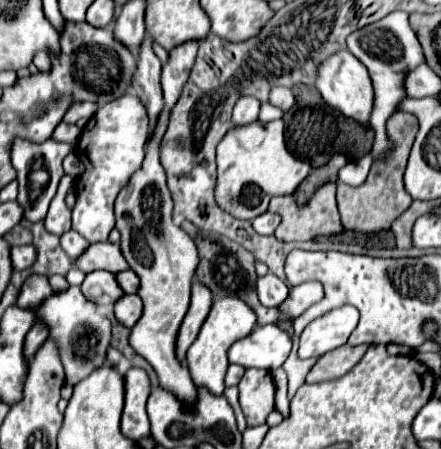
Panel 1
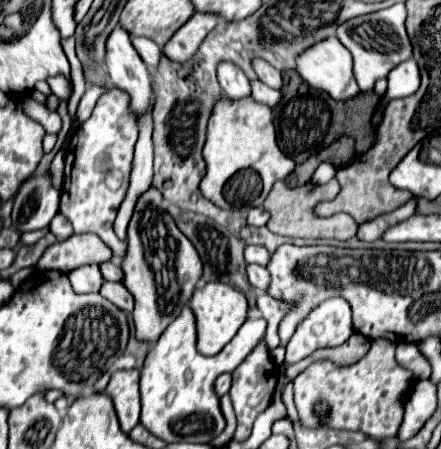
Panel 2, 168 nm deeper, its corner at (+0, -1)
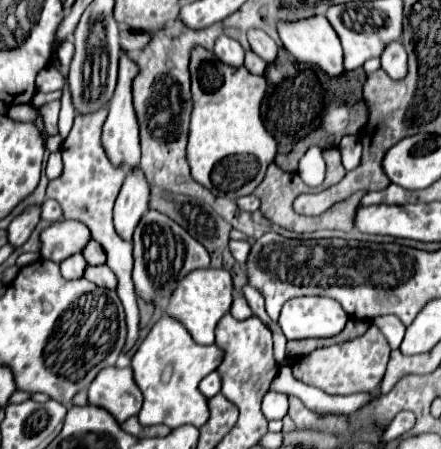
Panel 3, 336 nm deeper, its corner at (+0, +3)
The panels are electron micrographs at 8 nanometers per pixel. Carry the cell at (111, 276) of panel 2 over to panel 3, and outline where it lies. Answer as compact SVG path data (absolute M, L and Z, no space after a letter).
M95 240L87 242L87 248L83 248L83 258L87 260L87 264L97 266L97 264L105 264L105 252L101 248L101 244L97 244Z

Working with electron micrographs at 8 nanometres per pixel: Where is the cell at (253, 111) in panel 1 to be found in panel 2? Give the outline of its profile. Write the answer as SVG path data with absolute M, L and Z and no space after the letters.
M223 62L217 68L217 78L223 94L229 100L241 100L243 96L251 96L251 84L247 76L231 62Z

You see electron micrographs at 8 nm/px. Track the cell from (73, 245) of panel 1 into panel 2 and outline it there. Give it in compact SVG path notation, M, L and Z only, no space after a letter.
M57 214L53 220L51 220L51 232L57 236L57 240L67 240L67 236L73 234L73 228L69 224L69 220L63 216L63 214Z

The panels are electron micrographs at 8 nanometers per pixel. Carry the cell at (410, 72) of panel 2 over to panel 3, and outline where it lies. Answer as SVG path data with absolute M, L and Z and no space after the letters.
M399 40L393 44L387 44L387 48L383 50L381 68L395 80L407 74L407 52Z

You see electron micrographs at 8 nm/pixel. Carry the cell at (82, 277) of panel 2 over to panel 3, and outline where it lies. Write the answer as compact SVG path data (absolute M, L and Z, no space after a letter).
M75 254L75 256L69 256L67 260L63 260L59 264L61 268L61 274L67 278L67 280L73 280L73 278L83 278L83 272L87 268L87 262L81 254Z

